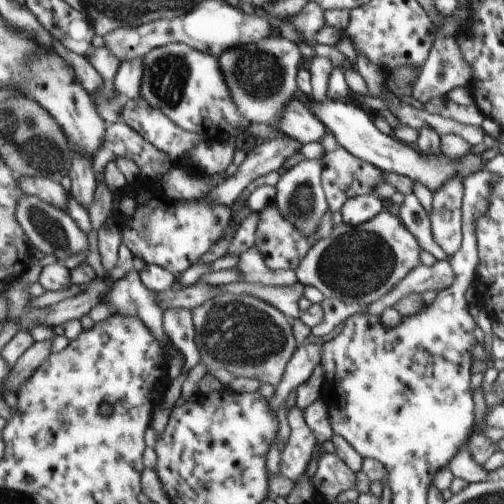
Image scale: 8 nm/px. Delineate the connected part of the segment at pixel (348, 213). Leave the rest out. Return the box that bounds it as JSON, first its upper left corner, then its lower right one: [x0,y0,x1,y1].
[341,195,386,226]

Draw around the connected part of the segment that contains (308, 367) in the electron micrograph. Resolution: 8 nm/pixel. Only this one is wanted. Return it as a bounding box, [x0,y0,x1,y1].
[268,343,324,414]

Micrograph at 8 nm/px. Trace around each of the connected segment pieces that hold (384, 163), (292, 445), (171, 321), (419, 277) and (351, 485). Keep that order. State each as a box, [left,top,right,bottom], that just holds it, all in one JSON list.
[[305,97,488,192],[280,404,316,481],[163,308,202,373],[366,259,454,316],[313,453,356,500]]

